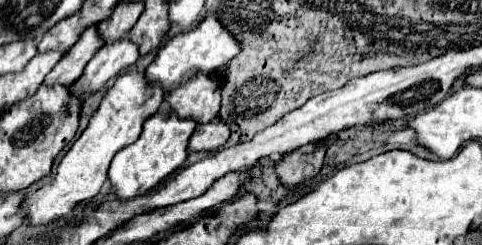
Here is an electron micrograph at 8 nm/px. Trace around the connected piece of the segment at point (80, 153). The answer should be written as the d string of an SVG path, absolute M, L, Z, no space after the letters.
M127 71L119 75L115 85L103 97L99 109L91 117L87 129L61 159L57 173L51 177L51 181L23 199L21 203L21 211L25 211L23 225L27 227L49 225L69 215L81 201L93 199L107 179L107 169L111 159L141 135L141 125L159 109L163 101L165 101L163 91L159 87L149 85L143 73Z

